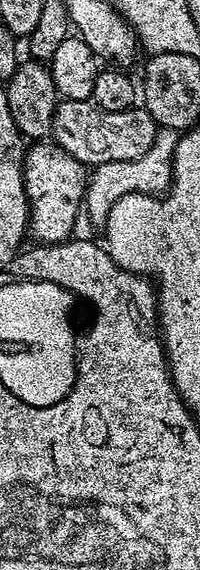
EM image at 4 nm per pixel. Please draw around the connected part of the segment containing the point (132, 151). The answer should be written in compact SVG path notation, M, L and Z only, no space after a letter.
M61 100L54 111L51 140L86 167L95 167L145 155L154 143L157 128L157 123L143 107L133 107L126 111L102 111L91 100Z

